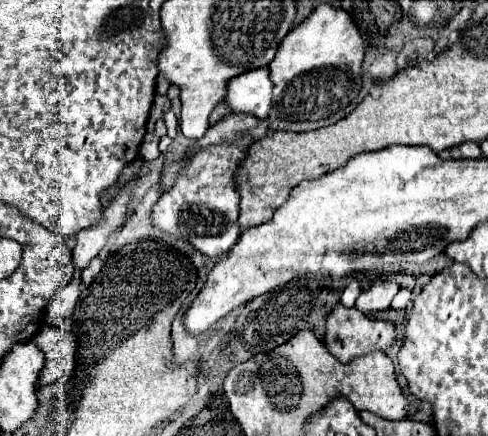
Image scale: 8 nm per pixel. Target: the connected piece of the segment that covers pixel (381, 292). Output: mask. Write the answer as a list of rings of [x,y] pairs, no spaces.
[[[378,280],[368,290],[362,290],[362,294],[356,300],[356,308],[364,314],[373,313],[376,310],[386,310],[386,308],[390,308],[390,302],[396,296],[398,288],[400,286],[396,282]]]

